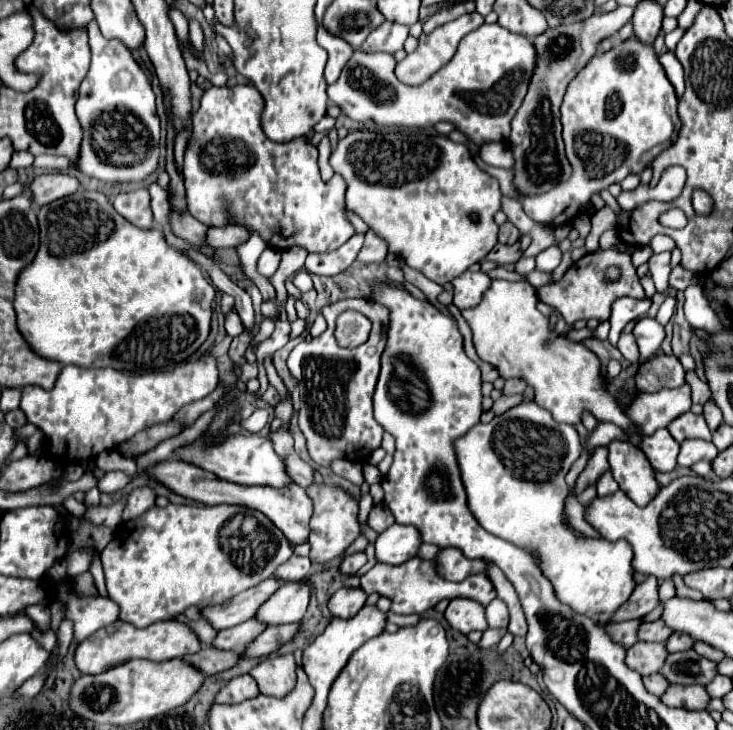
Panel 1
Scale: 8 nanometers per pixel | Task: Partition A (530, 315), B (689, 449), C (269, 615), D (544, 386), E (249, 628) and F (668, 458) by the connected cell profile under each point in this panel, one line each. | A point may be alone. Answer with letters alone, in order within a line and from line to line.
A D
B
C
E
F

